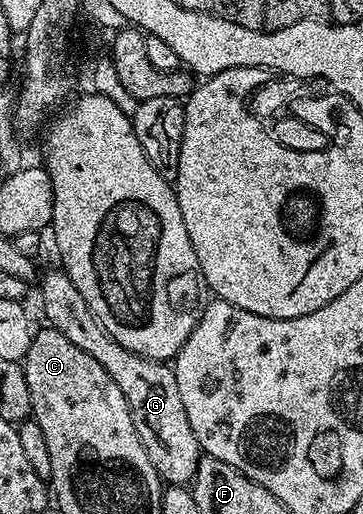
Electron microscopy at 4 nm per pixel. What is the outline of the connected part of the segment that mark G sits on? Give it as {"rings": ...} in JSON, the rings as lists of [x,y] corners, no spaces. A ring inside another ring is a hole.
{"rings":[[[54,267],[40,274],[41,309],[45,312],[48,328],[58,329],[75,347],[87,351],[91,359],[97,360],[115,379],[119,391],[123,391],[123,399],[127,399],[131,419],[135,423],[135,431],[139,431],[139,439],[143,443],[143,451],[147,451],[147,459],[161,476],[162,482],[169,485],[188,486],[197,474],[198,463],[202,456],[201,445],[195,439],[191,429],[191,419],[187,419],[187,410],[183,408],[183,398],[179,396],[179,383],[175,383],[172,364],[164,361],[152,361],[143,355],[135,355],[135,351],[127,351],[123,343],[119,343],[105,330],[103,323],[87,307],[87,299],[79,295],[79,287],[71,283],[71,279],[60,267]]]}

